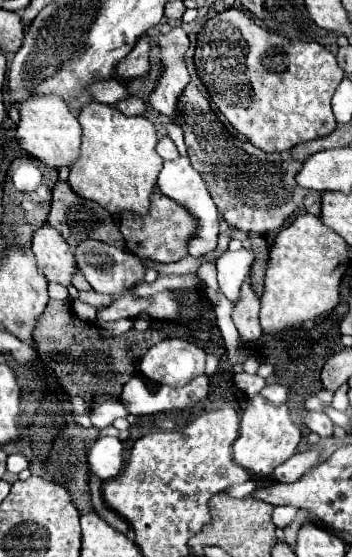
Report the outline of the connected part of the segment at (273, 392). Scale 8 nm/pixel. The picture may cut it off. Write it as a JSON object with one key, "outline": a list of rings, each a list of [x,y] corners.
{"outline":[[[275,383],[275,385],[267,385],[267,387],[265,387],[261,393],[263,393],[263,397],[265,397],[269,403],[281,405],[281,403],[285,403],[285,401],[287,401],[289,389],[287,389],[285,385],[279,385],[279,383]]]}

